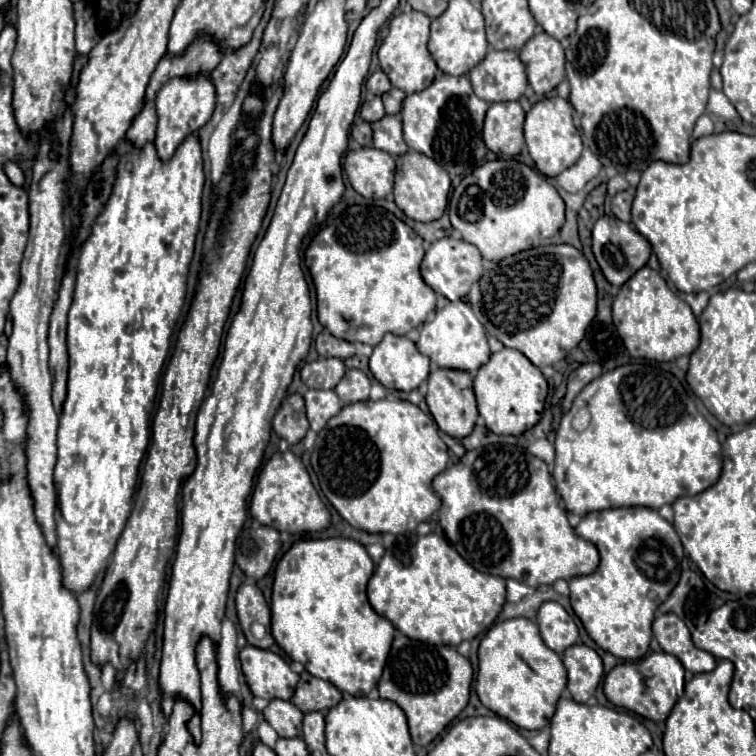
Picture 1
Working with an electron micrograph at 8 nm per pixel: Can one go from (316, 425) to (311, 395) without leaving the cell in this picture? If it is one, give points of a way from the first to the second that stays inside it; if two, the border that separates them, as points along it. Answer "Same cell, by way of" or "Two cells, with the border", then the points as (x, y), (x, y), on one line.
Same cell, by way of (315, 410)

